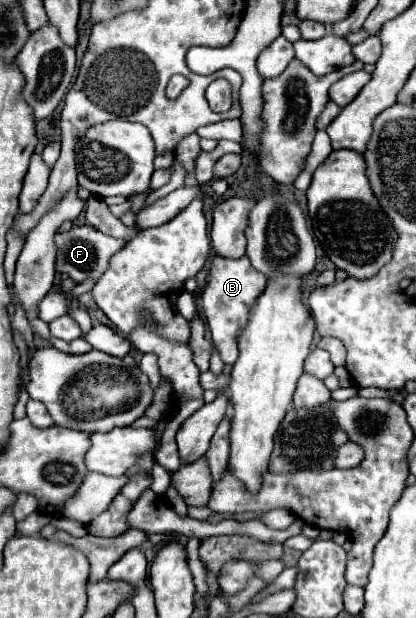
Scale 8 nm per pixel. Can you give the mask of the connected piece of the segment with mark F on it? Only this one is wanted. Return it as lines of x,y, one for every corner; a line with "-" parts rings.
83,224
83,226
73,226
69,232
55,234
55,244
57,244
57,262
55,262
57,270
69,274
69,278
79,284
87,276
93,276
97,280
101,274
105,274
105,270
109,268
111,256
117,254
127,242
121,238
107,236
89,224

